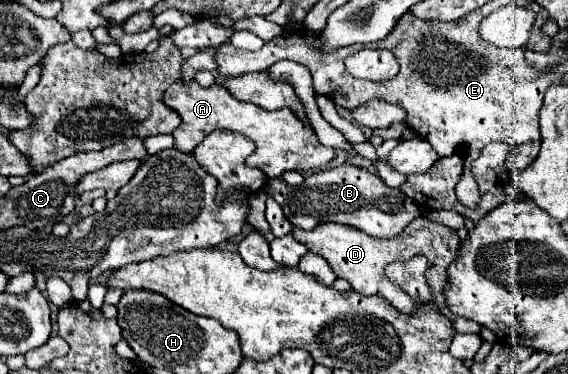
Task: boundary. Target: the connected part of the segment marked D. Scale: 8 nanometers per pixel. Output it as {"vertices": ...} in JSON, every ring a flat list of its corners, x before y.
{"vertices":[[419,216,403,230,403,234,399,234,391,240,377,240,377,238,373,238,373,236,361,232,361,230,355,230,351,226,343,226,343,224,333,224,333,222,319,224,311,232,293,228,293,236,295,236,297,242,305,244,311,252,323,256,329,262,329,266,333,268,333,272,337,274,337,278,345,278,353,286,355,292,359,292,359,294,379,294,385,300,389,300,403,314,415,314,417,312,417,300,411,298,405,290,401,290,397,284,393,284,385,276,385,266,391,264,391,262,409,260,417,254,431,254,431,294,433,294,433,300,435,300,435,306,437,306,439,314,447,316,453,322,455,332,479,334,479,330,481,330,479,324,475,324,471,320,451,316,451,312,447,312,447,306,445,306,445,300,443,300,443,284,445,284,445,278,447,278,447,266,455,260,455,254,459,250,459,236,453,228,431,222,425,216]]}

